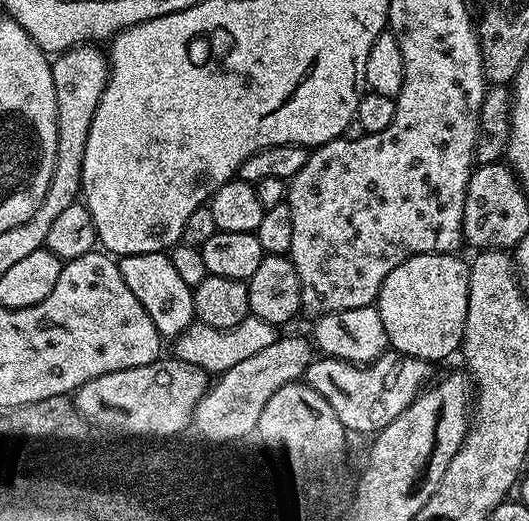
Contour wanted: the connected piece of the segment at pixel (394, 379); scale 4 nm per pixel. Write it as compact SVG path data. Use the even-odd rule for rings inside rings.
M393 349L383 351L380 358L365 365L345 363L343 359L315 357L308 365L304 382L316 389L316 393L320 393L328 405L332 405L336 417L347 432L377 433L400 417L400 413L408 409L418 392L431 382L430 367L431 364L425 359L399 355Z

